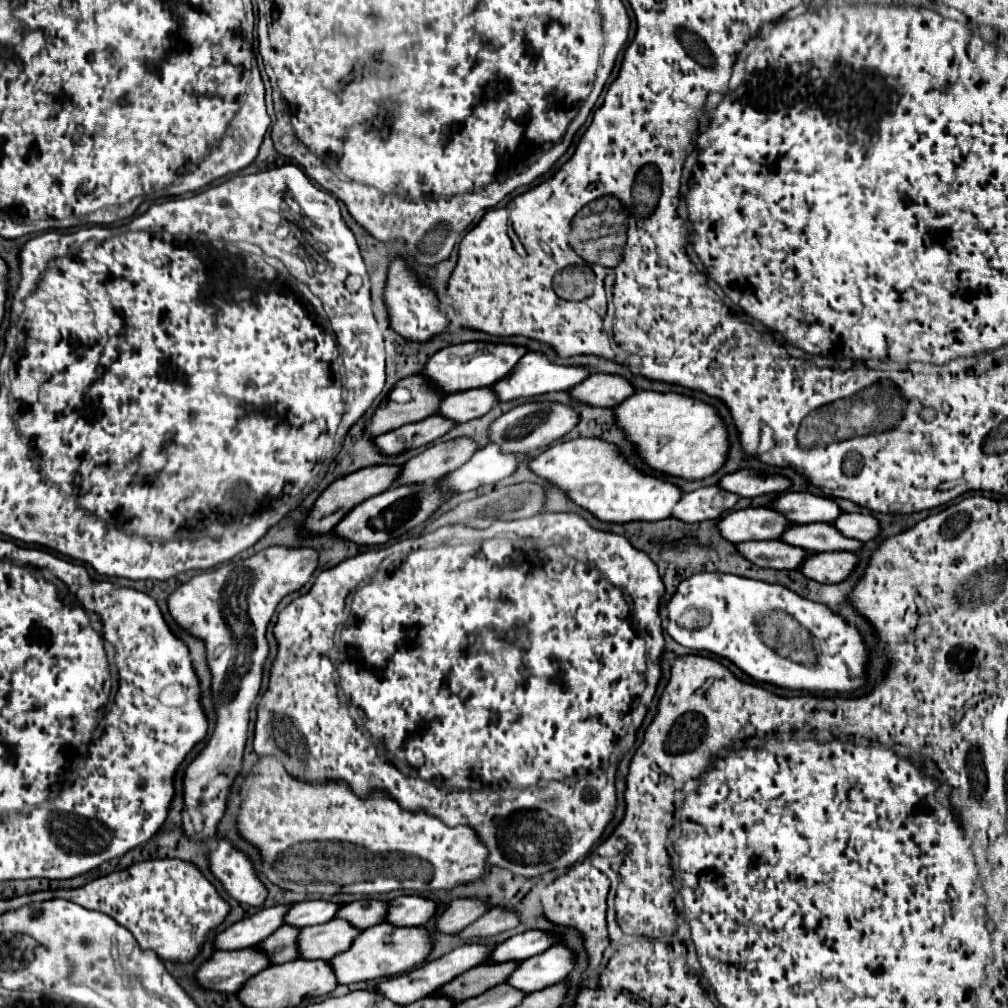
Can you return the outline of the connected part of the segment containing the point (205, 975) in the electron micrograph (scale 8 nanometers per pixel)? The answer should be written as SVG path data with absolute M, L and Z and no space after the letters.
M248 947L238 951L216 951L196 973L198 983L216 991L240 991L244 983L270 967L270 959L260 947Z

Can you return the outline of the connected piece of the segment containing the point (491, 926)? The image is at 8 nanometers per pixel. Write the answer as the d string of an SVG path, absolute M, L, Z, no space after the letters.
M494 907L492 911L482 915L478 921L468 925L464 931L460 931L458 937L462 937L462 939L490 937L490 935L502 933L506 929L514 929L514 927L518 927L518 923L520 923L520 919L518 919L518 915L514 911L506 911L502 907Z

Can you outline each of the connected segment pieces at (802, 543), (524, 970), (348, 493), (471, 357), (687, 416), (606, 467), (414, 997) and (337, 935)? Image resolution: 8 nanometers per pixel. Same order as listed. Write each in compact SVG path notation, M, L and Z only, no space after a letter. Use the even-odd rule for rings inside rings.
M810 523L810 525L794 525L790 527L782 541L802 547L806 551L860 551L864 547L858 539L848 539L838 529L834 529L830 523Z
M556 945L536 957L520 961L518 969L508 977L506 983L526 993L534 993L558 981L564 981L574 969L574 965L576 965L574 949L566 945Z
M376 465L376 467L364 467L360 471L354 471L352 475L346 475L342 479L336 479L316 501L314 509L310 511L308 519L304 521L302 529L310 531L310 533L326 533L330 529L334 529L340 519L344 519L344 515L348 511L352 511L356 505L360 505L360 501L366 501L382 491L388 491L392 487L392 479L396 479L396 475L400 475L400 467L398 465Z
M468 341L460 345L450 345L438 351L428 365L424 367L422 375L426 375L436 387L440 387L444 393L456 393L466 391L474 387L488 387L496 383L496 379L502 379L512 371L512 367L528 353L526 347L510 345L510 343L486 343L486 341Z
M638 391L630 399L624 399L614 411L618 425L626 431L628 439L636 443L640 457L652 469L684 479L704 479L714 475L728 459L730 439L722 417L712 405L696 397L672 391ZM662 437L670 441L662 445Z
M578 437L556 443L530 461L530 469L550 479L556 487L580 507L588 509L600 521L628 523L628 521L660 521L672 517L672 507L684 497L684 491L662 479L630 465L620 447L600 437Z
M482 943L462 945L462 947L450 951L448 955L444 955L444 957L440 957L440 959L436 959L436 961L428 961L428 963L424 963L424 965L420 965L420 967L404 973L404 975L398 975L398 977L394 977L394 979L390 979L390 981L380 983L376 989L378 989L384 997L388 997L390 1001L394 1001L394 1003L402 1003L402 1005L414 1003L414 1001L418 1001L418 999L424 999L424 997L434 995L440 987L444 987L444 983L450 983L456 975L462 975L464 971L468 971L468 969L480 965L480 963L488 963L488 955L494 951L494 947L496 947L496 945L482 945Z
M332 919L324 925L304 927L300 933L300 957L302 959L332 959L352 947L352 939L360 935L360 929L344 923L344 919Z

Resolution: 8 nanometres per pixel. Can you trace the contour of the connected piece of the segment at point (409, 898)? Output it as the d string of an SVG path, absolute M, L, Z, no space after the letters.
M402 895L390 901L390 911L386 921L398 927L416 927L426 925L430 917L438 911L438 903L432 899L424 899L420 895Z

